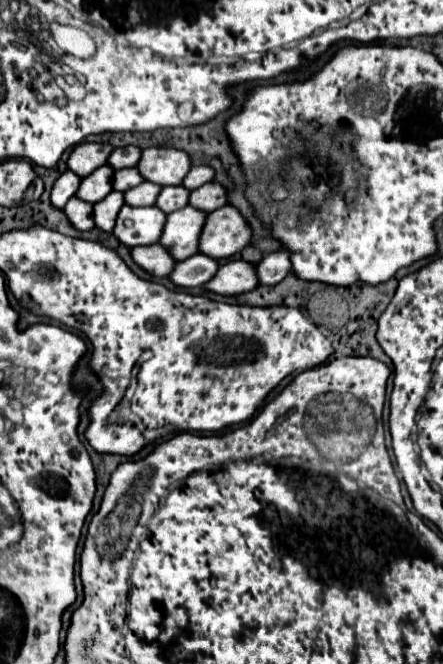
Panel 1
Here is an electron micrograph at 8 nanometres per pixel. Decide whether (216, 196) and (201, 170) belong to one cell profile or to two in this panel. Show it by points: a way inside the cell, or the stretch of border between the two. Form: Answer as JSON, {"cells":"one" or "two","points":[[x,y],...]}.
{"cells":"two","points":[[192,190],[197,189],[198,187],[201,187],[202,185],[205,185],[206,183],[209,183],[210,181],[214,180]]}

